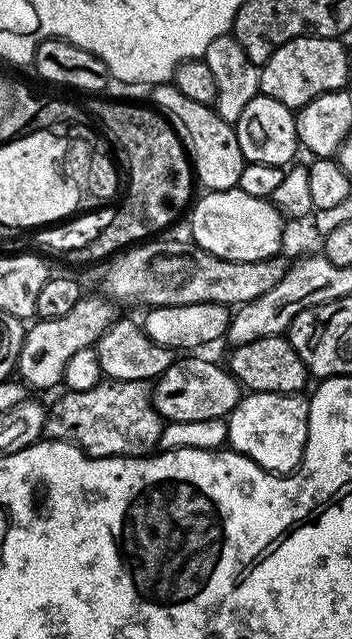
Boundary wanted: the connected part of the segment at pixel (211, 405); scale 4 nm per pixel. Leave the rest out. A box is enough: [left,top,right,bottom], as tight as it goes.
[152,355,242,421]

